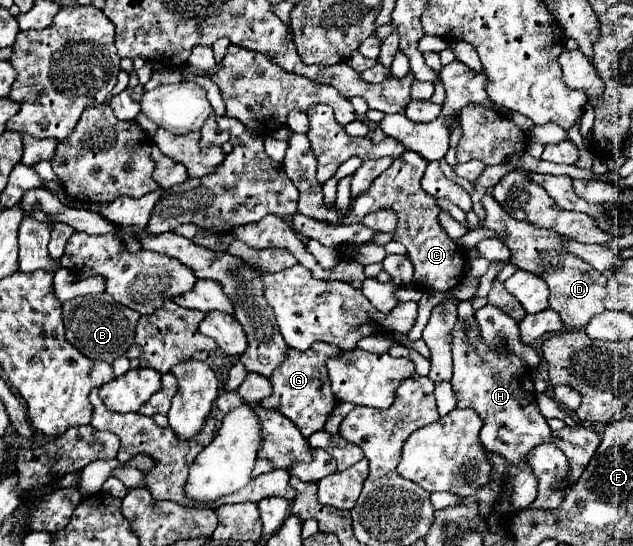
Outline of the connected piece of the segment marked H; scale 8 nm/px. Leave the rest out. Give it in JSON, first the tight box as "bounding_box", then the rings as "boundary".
{"bounding_box":[452,317,552,513],"boundary":[[[458,317],[454,331],[452,331],[452,355],[454,355],[454,377],[452,377],[452,389],[458,399],[458,407],[472,407],[484,421],[484,427],[480,431],[482,445],[490,451],[506,459],[508,463],[508,475],[510,475],[510,503],[516,513],[522,509],[528,509],[530,503],[538,495],[538,481],[534,479],[534,473],[530,471],[526,459],[528,453],[542,445],[550,443],[552,429],[548,427],[546,419],[540,415],[538,403],[536,403],[536,391],[532,381],[532,371],[512,355],[506,347],[488,347],[482,339],[474,347],[468,339],[468,325],[462,317]]]}

